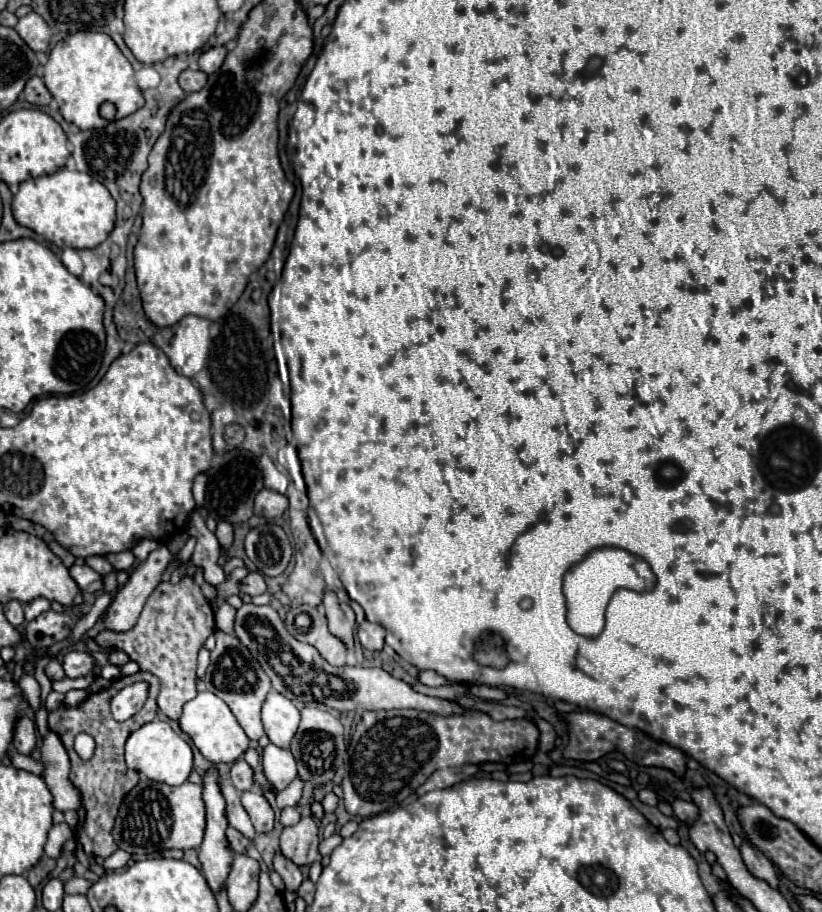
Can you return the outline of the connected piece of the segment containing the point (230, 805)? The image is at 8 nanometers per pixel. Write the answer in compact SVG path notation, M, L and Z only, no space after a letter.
M227 781L221 785L221 789L223 789L225 801L227 801L227 819L229 819L229 825L235 827L243 837L247 837L247 839L253 841L255 839L255 829L251 825L251 819L249 819L247 811L243 809L243 805L239 801L239 793Z

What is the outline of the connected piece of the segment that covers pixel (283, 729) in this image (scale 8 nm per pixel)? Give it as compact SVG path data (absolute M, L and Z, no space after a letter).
M271 689L271 693L263 701L261 717L271 743L279 747L289 747L299 727L299 709L287 697Z

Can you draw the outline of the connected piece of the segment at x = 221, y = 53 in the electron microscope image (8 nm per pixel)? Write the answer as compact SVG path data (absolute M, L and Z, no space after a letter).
M215 45L215 47L207 49L207 51L199 57L199 69L201 69L203 73L207 73L207 75L215 73L215 71L221 67L225 55L227 55L227 49L221 47L221 45Z

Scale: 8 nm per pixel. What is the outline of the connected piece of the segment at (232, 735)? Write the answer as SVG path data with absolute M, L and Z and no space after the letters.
M201 691L201 693L197 693L195 699L187 701L187 705L183 705L179 725L181 725L183 733L187 733L191 737L195 747L211 763L233 763L233 761L241 759L243 753L249 749L249 737L245 735L245 731L237 723L235 715L227 707L227 703L211 691Z

